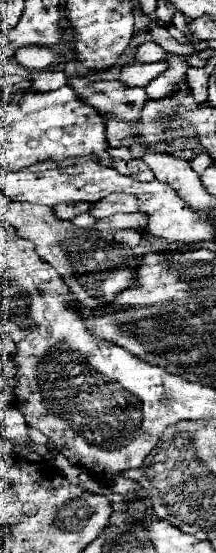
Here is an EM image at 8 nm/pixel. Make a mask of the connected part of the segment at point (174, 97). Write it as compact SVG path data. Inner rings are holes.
M167 52L167 58L163 60L167 64L167 70L161 72L157 78L153 78L147 86L145 92L149 100L171 100L175 104L181 104L189 96L189 84L185 82L189 64L187 64L185 54L171 54Z

